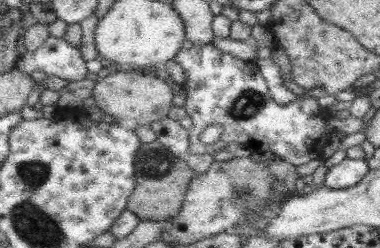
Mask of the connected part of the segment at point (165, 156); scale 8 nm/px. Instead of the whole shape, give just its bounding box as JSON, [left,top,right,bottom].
[128,141,194,221]

